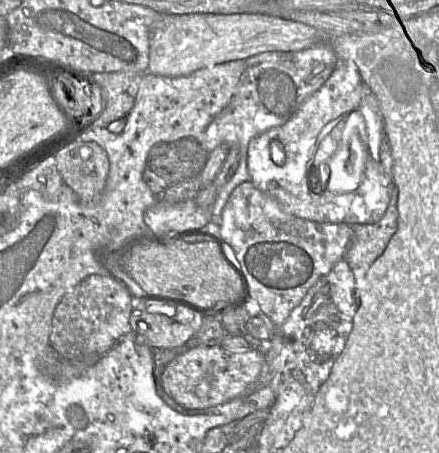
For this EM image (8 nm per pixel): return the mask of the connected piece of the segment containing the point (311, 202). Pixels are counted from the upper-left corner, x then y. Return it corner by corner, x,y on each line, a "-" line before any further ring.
338,61
333,73
284,125
256,137
248,145
247,167
250,181
275,198
281,207
297,217
319,223
358,225
374,223
386,212
393,193
392,156
382,164
374,159
367,163
363,178
345,178
343,161
328,162
319,177
312,172
312,154
323,130
339,118
357,109
362,83
352,61

